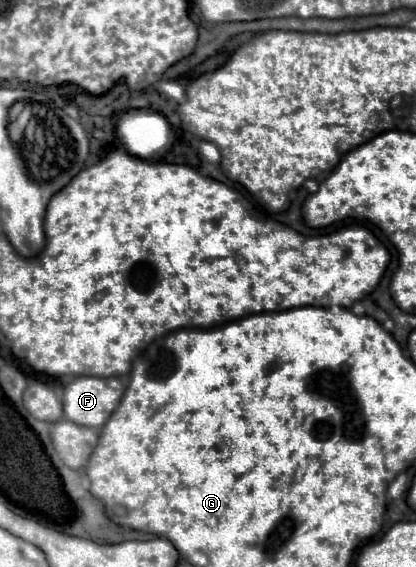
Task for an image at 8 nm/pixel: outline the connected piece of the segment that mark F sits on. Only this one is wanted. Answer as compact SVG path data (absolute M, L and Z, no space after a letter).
M77 376L63 388L65 418L87 428L103 428L123 398L125 384L119 378Z

